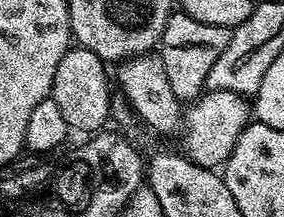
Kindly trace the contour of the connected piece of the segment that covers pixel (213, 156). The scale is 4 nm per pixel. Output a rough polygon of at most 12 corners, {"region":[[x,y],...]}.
{"region":[[206,90],[182,112],[182,154],[222,168],[252,104]]}

